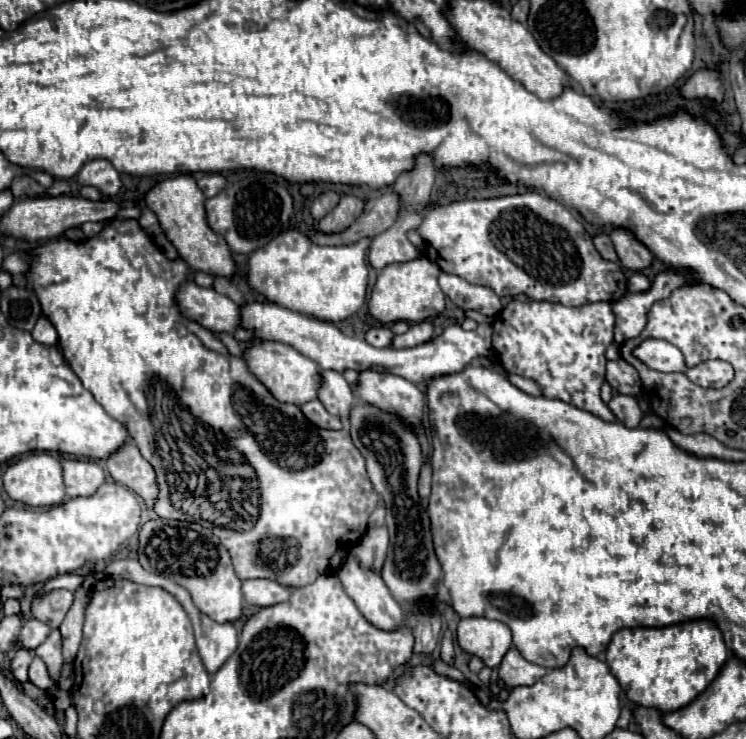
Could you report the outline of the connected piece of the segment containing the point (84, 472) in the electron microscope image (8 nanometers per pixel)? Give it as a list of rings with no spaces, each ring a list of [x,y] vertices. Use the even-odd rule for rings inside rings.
[[[65,458],[61,460],[61,466],[69,498],[91,496],[105,482],[105,472],[95,460]]]

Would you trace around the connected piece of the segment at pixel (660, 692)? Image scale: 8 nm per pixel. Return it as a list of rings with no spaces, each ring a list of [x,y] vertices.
[[[689,620],[663,628],[621,628],[613,634],[607,646],[607,664],[611,674],[619,680],[627,698],[633,704],[657,708],[661,712],[673,712],[693,702],[711,682],[713,676],[721,670],[721,664],[727,660],[727,646],[719,626],[711,620]]]

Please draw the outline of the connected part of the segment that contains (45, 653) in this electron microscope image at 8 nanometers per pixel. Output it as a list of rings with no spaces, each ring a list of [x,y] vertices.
[[[53,628],[51,634],[47,636],[47,640],[35,648],[35,654],[39,658],[45,660],[45,664],[49,666],[49,674],[53,678],[59,676],[59,670],[61,670],[61,664],[63,664],[63,656],[61,656],[61,634],[59,634],[59,628]]]

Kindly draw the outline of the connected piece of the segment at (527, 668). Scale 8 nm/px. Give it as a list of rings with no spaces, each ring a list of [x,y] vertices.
[[[509,648],[507,654],[503,656],[501,664],[499,664],[499,678],[509,686],[531,686],[535,684],[541,676],[545,676],[545,668],[537,666],[533,662],[527,662],[517,648]]]

